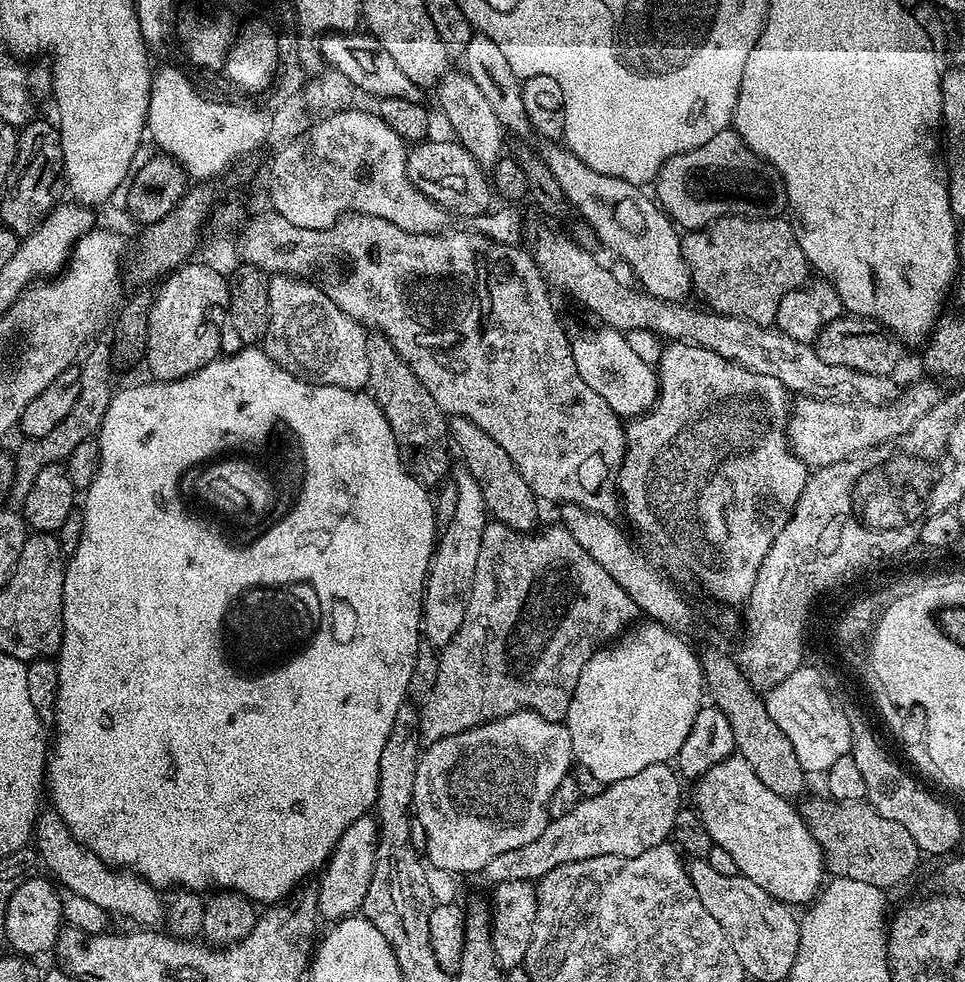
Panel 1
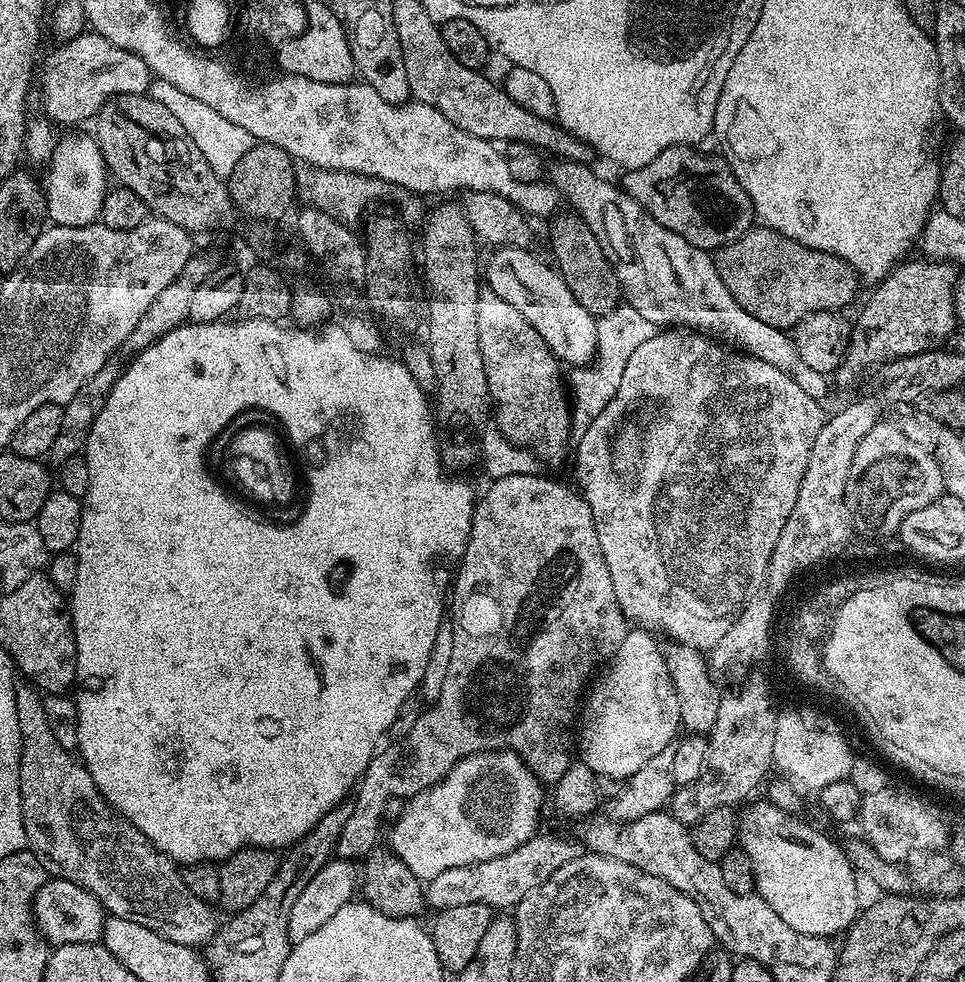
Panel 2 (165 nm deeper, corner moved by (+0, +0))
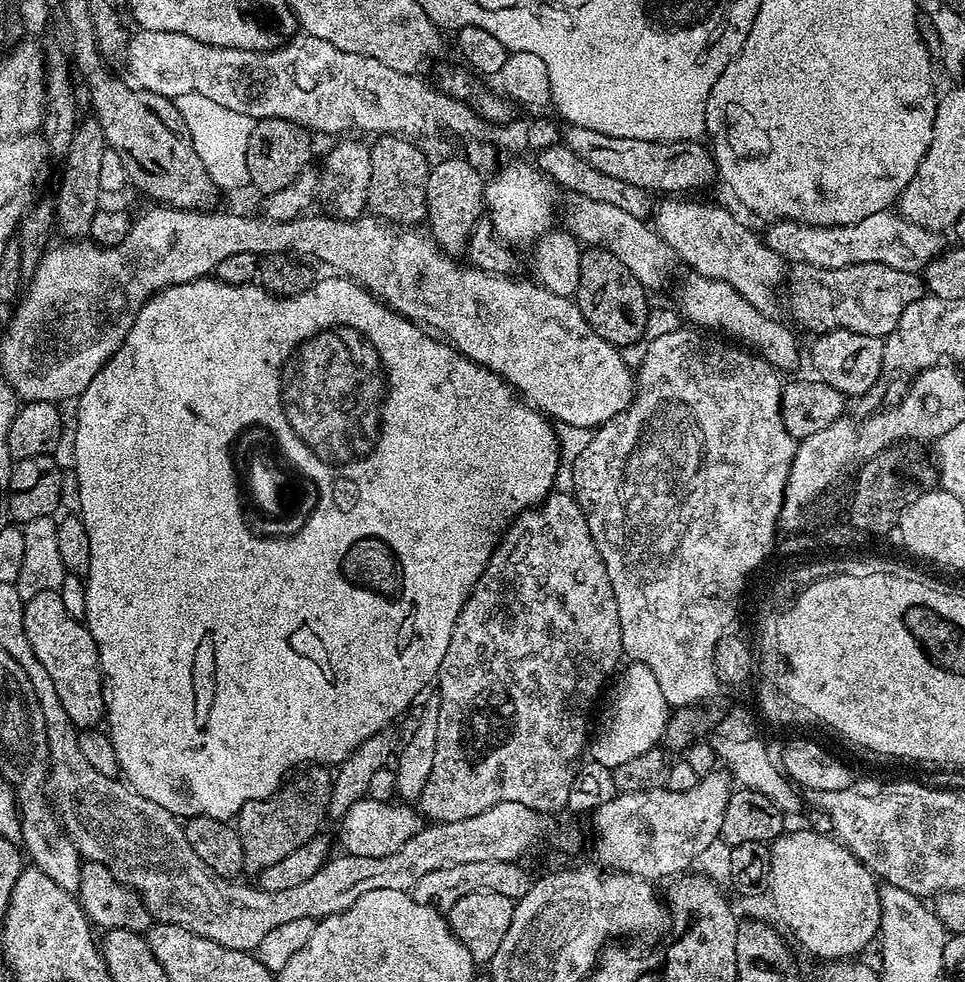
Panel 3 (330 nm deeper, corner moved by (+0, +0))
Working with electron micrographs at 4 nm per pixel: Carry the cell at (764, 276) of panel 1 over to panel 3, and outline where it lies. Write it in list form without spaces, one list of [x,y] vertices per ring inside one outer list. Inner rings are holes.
[[[878,262],[851,264],[845,268],[793,263],[791,268],[792,273],[786,276],[788,308],[793,318],[812,334],[845,328],[883,338],[898,326],[902,310],[926,295],[923,279],[917,273],[894,270],[894,266],[882,266]]]

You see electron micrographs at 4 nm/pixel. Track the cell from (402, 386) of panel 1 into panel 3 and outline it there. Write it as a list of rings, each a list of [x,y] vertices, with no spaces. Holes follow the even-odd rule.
[[[384,134],[371,141],[370,151],[370,190],[368,191],[367,211],[371,215],[387,220],[397,226],[420,226],[425,223],[428,207],[426,206],[426,178],[430,160],[424,157],[419,143],[400,134]]]

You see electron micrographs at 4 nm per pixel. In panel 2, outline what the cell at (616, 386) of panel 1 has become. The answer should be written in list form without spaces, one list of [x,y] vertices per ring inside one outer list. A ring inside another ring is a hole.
[[[501,245],[497,247],[492,258],[487,260],[484,268],[484,278],[489,291],[503,301],[509,302],[524,318],[530,326],[534,327],[546,346],[554,353],[557,360],[568,366],[587,366],[596,359],[596,347],[598,346],[598,330],[596,329],[597,317],[590,314],[590,310],[586,310],[586,306],[582,306],[582,302],[578,302],[578,298],[574,298],[574,294],[570,294],[570,286],[566,286],[566,282],[561,278],[560,273],[552,267],[542,262],[538,257],[534,256],[531,249],[520,247],[510,247]]]

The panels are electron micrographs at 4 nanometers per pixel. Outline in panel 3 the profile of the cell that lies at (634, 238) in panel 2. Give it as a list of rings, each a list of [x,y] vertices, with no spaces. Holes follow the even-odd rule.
[[[688,274],[676,292],[674,304],[689,325],[700,330],[711,330],[713,333],[723,334],[739,342],[745,349],[761,356],[766,363],[777,370],[792,368],[800,360],[800,344],[796,341],[795,334],[786,325],[771,320],[773,317],[769,313],[750,306],[750,302],[746,302],[746,298],[738,294],[738,290],[734,290],[734,286],[726,282],[709,276]]]

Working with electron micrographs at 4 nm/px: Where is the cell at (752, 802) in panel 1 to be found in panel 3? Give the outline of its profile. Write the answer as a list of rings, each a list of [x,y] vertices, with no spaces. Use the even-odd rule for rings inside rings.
[[[785,831],[783,834],[776,837],[771,841],[770,847],[772,853],[770,854],[770,882],[768,883],[770,889],[770,897],[772,896],[772,904],[776,907],[776,912],[780,915],[779,923],[785,929],[789,928],[790,931],[796,935],[795,943],[805,948],[812,956],[821,956],[821,961],[835,962],[845,958],[855,957],[856,952],[860,952],[868,943],[877,939],[880,930],[880,884],[877,877],[872,875],[872,872],[867,868],[864,863],[858,859],[853,852],[844,847],[841,841],[833,838],[831,835],[823,836],[820,832],[791,832]]]

